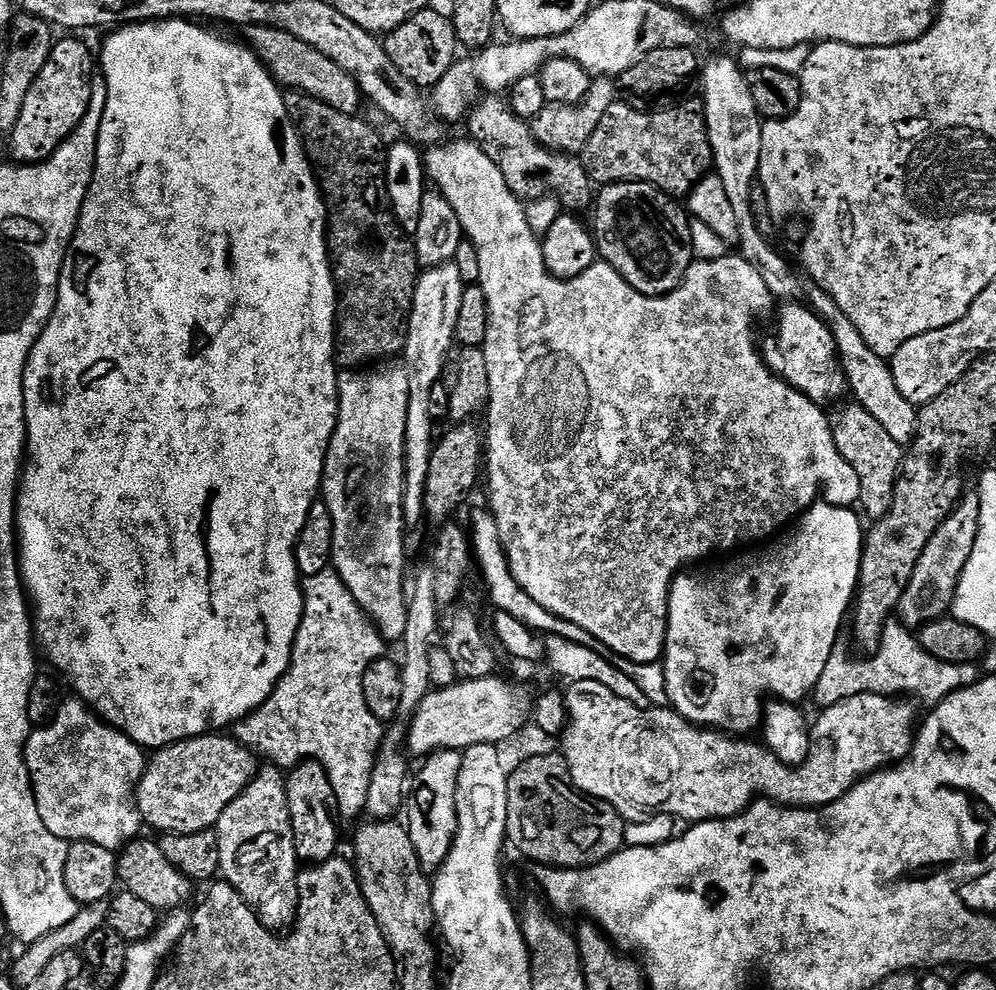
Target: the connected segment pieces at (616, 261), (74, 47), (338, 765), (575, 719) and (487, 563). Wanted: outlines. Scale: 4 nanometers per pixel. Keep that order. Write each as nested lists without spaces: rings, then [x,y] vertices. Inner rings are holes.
[[[619,180],[603,185],[599,191],[600,197],[597,200],[595,197],[594,200],[594,208],[596,204],[594,235],[599,259],[614,270],[618,270],[618,274],[622,274],[622,278],[630,286],[634,286],[634,290],[647,296],[666,296],[680,287],[684,283],[688,267],[694,263],[689,213],[667,193],[640,180]],[[640,212],[652,212],[652,228],[648,228],[648,224],[640,220]]]
[[[57,39],[53,43],[50,58],[46,66],[42,66],[42,74],[38,74],[34,86],[30,86],[30,94],[26,94],[26,103],[22,106],[22,115],[10,133],[13,161],[22,164],[41,164],[43,160],[50,159],[56,153],[58,146],[62,146],[62,142],[67,140],[68,135],[84,120],[86,110],[92,101],[93,75],[94,52],[91,52],[82,41]]]
[[[329,570],[307,577],[302,587],[304,613],[298,626],[290,666],[270,698],[259,704],[245,720],[239,720],[234,725],[234,736],[252,752],[263,759],[265,756],[269,765],[281,770],[291,770],[306,760],[316,760],[326,770],[340,816],[359,821],[365,815],[371,776],[386,731],[385,725],[366,704],[364,676],[368,667],[385,655],[386,641],[368,615],[360,609],[339,572]]]
[[[571,682],[567,685],[567,727],[559,737],[559,751],[576,791],[593,796],[595,800],[605,800],[628,822],[651,821],[658,816],[670,816],[680,822],[729,820],[743,814],[752,801],[760,797],[789,808],[815,810],[823,804],[833,804],[873,772],[905,760],[912,751],[912,741],[918,731],[917,705],[911,699],[858,694],[819,713],[820,717],[810,728],[810,754],[803,764],[793,766],[783,764],[763,743],[751,744],[748,741],[751,739],[733,738],[707,726],[691,724],[668,706],[653,706],[645,712],[635,708],[632,720],[624,720],[624,712],[608,712],[604,724],[600,724],[600,696],[613,694],[614,690],[602,686],[602,682]]]
[[[489,509],[476,510],[472,514],[472,528],[470,524],[470,539],[473,544],[473,553],[478,568],[482,570],[488,592],[491,600],[499,611],[509,613],[510,615],[521,620],[531,630],[538,634],[546,636],[555,635],[566,638],[567,641],[574,642],[576,645],[584,645],[587,648],[595,647],[595,640],[592,634],[582,630],[580,626],[574,625],[572,622],[566,622],[564,619],[558,618],[554,614],[550,614],[544,607],[540,606],[534,598],[530,598],[528,594],[517,584],[517,580],[513,578],[512,571],[509,568],[508,558],[504,552],[504,545],[498,534],[498,526],[495,518],[493,518]]]

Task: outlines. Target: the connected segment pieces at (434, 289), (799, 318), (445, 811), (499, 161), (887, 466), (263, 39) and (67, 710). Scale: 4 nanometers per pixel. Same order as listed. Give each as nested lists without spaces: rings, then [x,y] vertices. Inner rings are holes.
[[[455,262],[421,271],[412,299],[412,312],[408,315],[408,337],[404,339],[402,360],[407,367],[410,382],[410,406],[404,443],[404,522],[409,529],[418,527],[425,517],[424,491],[434,447],[432,387],[439,382],[440,375],[444,372],[444,359],[447,358],[448,351],[454,348],[458,309],[462,306],[465,287]]]
[[[784,302],[779,307],[776,336],[770,337],[762,344],[764,363],[791,388],[806,394],[806,398],[810,398],[814,403],[821,406],[839,405],[845,399],[843,396],[846,396],[849,386],[831,330],[807,303]]]
[[[437,750],[423,761],[420,773],[416,776],[416,797],[406,804],[406,827],[410,834],[410,842],[414,842],[414,850],[420,859],[420,865],[426,870],[439,869],[444,859],[450,854],[452,842],[456,839],[456,791],[458,790],[458,774],[464,761],[463,755],[456,750]]]
[[[488,94],[477,99],[466,117],[467,124],[469,132],[467,135],[490,156],[494,165],[498,166],[506,180],[506,185],[517,199],[529,202],[555,194],[566,204],[568,200],[569,206],[572,207],[569,209],[580,210],[576,208],[584,208],[587,204],[589,207],[590,179],[585,165],[575,155],[552,152],[540,145],[532,137],[531,123],[520,116],[515,116],[507,99],[496,94]]]
[[[857,402],[848,403],[837,407],[831,413],[834,442],[838,446],[838,454],[842,454],[842,458],[850,462],[850,466],[854,466],[854,474],[858,474],[858,504],[859,507],[864,507],[863,515],[879,518],[884,516],[892,505],[896,477],[902,471],[902,445],[894,442],[891,431],[883,427],[863,406]]]
[[[252,26],[247,29],[247,32],[247,47],[256,53],[256,57],[272,73],[272,79],[277,84],[285,89],[299,90],[303,95],[313,96],[316,100],[321,100],[323,104],[342,114],[361,115],[360,104],[365,103],[364,94],[354,82],[354,78],[350,74],[346,74],[346,70],[342,70],[342,66],[338,66],[338,62],[334,62],[330,58],[326,58],[326,54],[314,50],[314,46],[306,46],[306,42],[294,38],[294,34],[283,32],[277,28]]]
[[[65,699],[60,713],[48,724],[28,733],[24,761],[32,779],[32,789],[38,802],[38,814],[46,822],[46,830],[69,842],[84,841],[113,850],[123,849],[141,835],[140,807],[136,804],[136,788],[144,776],[146,752],[125,732],[101,720],[83,700]]]

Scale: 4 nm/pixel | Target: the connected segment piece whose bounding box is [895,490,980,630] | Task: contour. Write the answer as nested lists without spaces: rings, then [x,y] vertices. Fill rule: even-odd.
[[[976,490],[965,491],[953,512],[938,526],[938,530],[934,530],[930,542],[926,542],[926,550],[922,550],[922,558],[918,558],[914,574],[910,574],[910,582],[895,611],[905,628],[919,630],[925,624],[949,615],[958,590],[958,582],[962,578],[962,570],[966,570],[966,562],[978,538],[979,521],[980,493]]]

